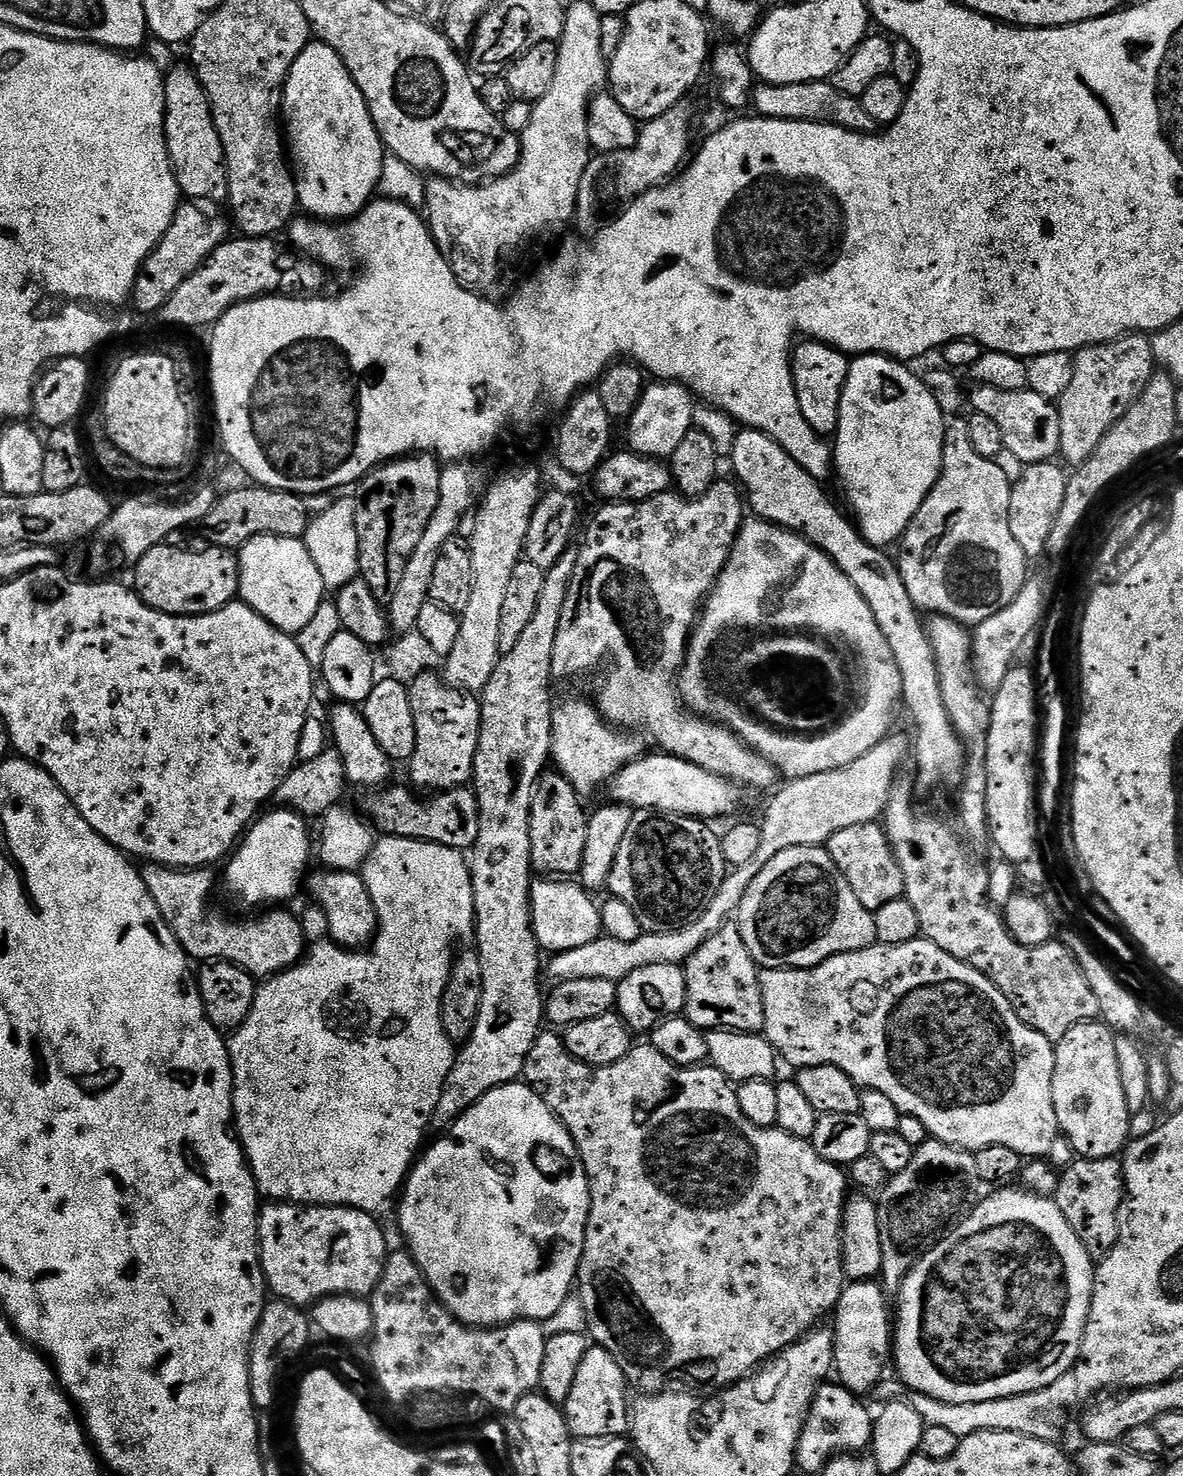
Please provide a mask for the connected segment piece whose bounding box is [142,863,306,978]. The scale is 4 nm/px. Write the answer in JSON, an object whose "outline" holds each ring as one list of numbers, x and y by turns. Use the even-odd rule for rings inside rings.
{"outline":[[145,863,142,875,146,882,146,890,150,890,150,898,158,906,162,918,170,926,170,930,178,938,178,942,184,947,189,957,196,962,210,960,229,960,232,964,245,968,254,978,267,978,277,976,280,972,299,964,306,955,306,943,304,944,304,928,300,920,288,910,264,910,257,920,231,920,224,912,219,912,212,905,212,891,218,888,218,880,211,876,208,868,167,868,161,864]]}

